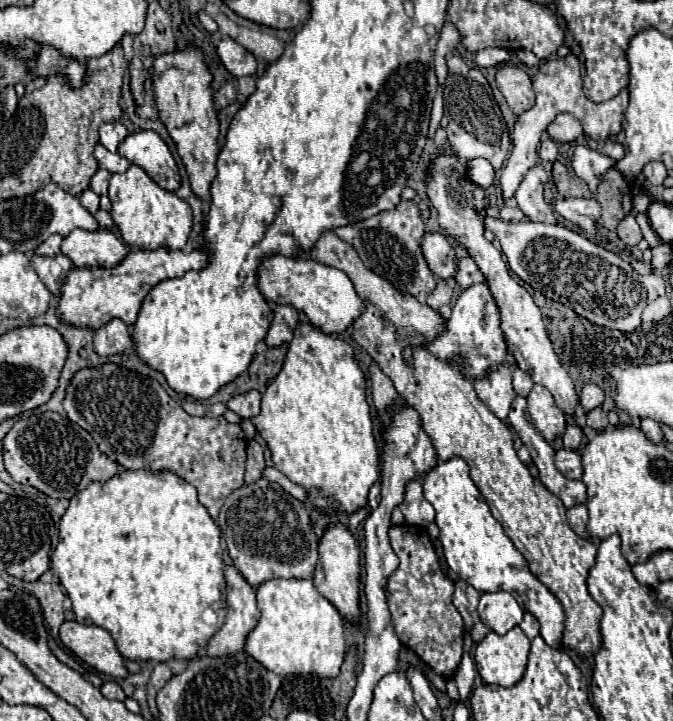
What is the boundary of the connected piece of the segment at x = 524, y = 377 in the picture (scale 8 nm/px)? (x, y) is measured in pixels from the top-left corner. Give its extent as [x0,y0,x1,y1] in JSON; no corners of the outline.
[514,367,534,397]

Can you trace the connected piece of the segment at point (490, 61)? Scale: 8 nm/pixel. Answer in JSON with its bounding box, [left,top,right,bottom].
[476,47,512,67]

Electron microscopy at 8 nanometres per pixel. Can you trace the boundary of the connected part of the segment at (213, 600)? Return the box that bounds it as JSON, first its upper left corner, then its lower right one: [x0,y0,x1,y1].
[52,471,226,663]

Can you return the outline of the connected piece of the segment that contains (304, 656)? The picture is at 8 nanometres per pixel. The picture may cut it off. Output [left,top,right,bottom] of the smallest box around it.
[244,579,346,679]

